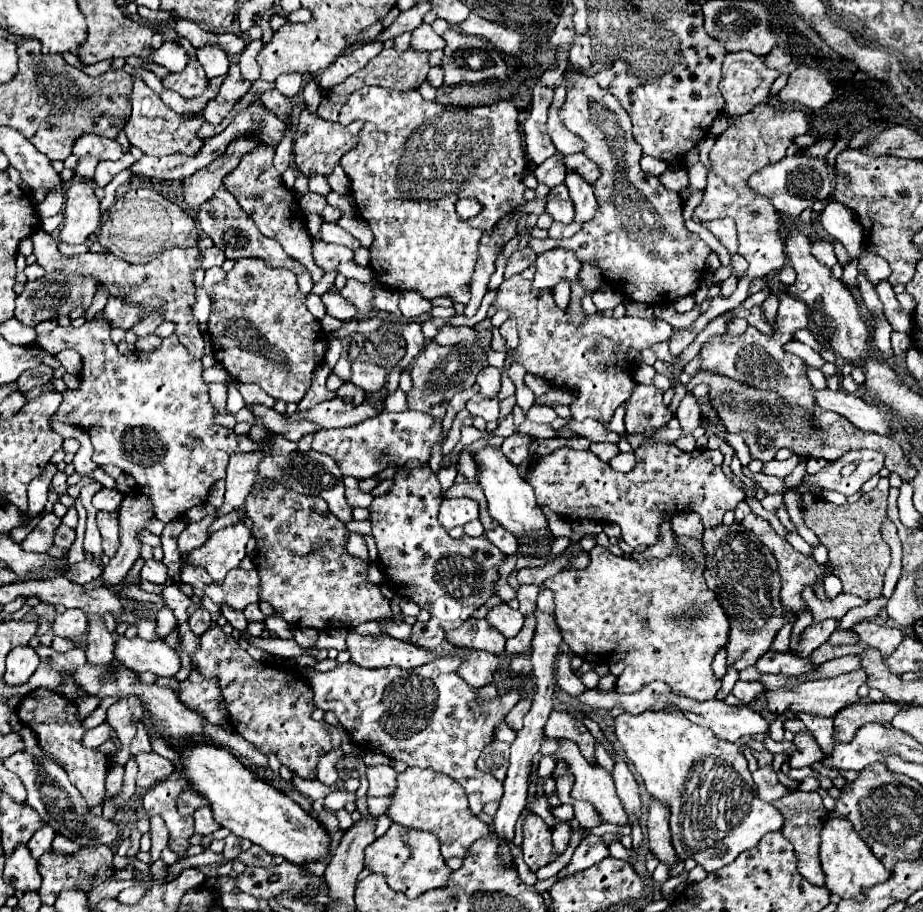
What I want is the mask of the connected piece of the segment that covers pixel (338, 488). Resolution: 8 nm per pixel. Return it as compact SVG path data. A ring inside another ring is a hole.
M292 452L292 454L270 454L266 458L260 460L258 464L258 476L252 484L252 490L262 490L266 486L266 482L276 482L276 484L284 484L284 488L290 488L298 494L310 494L310 496L320 496L326 500L330 512L334 516L338 516L342 522L350 522L352 520L352 508L348 508L346 498L344 498L344 484L342 484L342 474L338 464L320 452Z

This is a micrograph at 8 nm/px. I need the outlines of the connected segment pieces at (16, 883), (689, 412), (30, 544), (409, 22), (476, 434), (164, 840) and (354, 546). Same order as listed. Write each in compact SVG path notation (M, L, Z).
M18 846L10 858L6 858L4 866L6 884L14 886L14 890L22 892L38 892L42 878L36 870L36 860L30 856L26 846Z
M688 394L688 396L682 400L676 418L678 418L678 422L680 422L680 426L682 426L682 430L684 430L686 434L694 432L694 430L700 426L700 408L698 408L696 398L694 398L692 394Z
M54 512L42 514L38 524L32 528L28 538L22 542L22 548L32 552L46 552L52 546L54 530L60 526L60 518Z
M422 2L422 4L416 4L414 8L410 8L406 12L400 12L400 16L394 20L394 24L390 24L388 28L384 28L376 36L376 40L378 42L386 42L386 40L396 38L396 36L400 36L404 32L412 32L414 28L418 28L422 24L422 18L424 18L424 14L428 10L430 10L430 4L428 2Z
M464 426L461 429L461 439L457 443L457 445L454 447L454 452L452 452L452 462L456 462L456 456L458 456L458 452L462 450L462 448L483 448L485 445L489 444L490 441L492 441L495 437L500 436L491 436L488 439L485 439L485 431L477 430L473 426Z
M160 816L150 818L150 834L152 834L152 860L160 858L162 848L168 846L168 828Z
M350 534L348 544L346 544L346 552L350 552L350 556L354 556L354 558L362 558L362 560L370 562L366 542L364 542L364 538L360 534Z

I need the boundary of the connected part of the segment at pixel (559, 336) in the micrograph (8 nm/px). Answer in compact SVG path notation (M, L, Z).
M520 274L502 282L502 286L498 288L498 296L492 302L492 306L496 306L496 310L508 312L508 316L516 320L520 342L514 348L512 362L522 364L526 368L526 372L530 372L534 376L542 376L552 386L566 386L566 388L574 388L578 392L578 398L570 406L572 416L576 420L584 420L588 416L596 416L596 420L610 420L614 410L628 400L628 396L632 394L632 388L634 388L634 380L630 376L628 362L626 362L626 352L632 346L638 348L638 350L650 348L660 340L666 342L672 336L672 326L668 322L660 320L660 318L644 320L644 318L624 316L620 320L614 320L614 318L604 318L598 312L594 316L586 316L586 324L576 328L566 320L566 312L562 312L556 306L554 296L550 292L532 290L530 280L524 280Z

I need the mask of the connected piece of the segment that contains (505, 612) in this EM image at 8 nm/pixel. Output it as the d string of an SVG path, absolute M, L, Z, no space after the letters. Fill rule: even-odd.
M500 604L488 612L486 618L494 628L498 628L506 638L516 636L522 630L524 616L518 610L512 610L508 604Z

